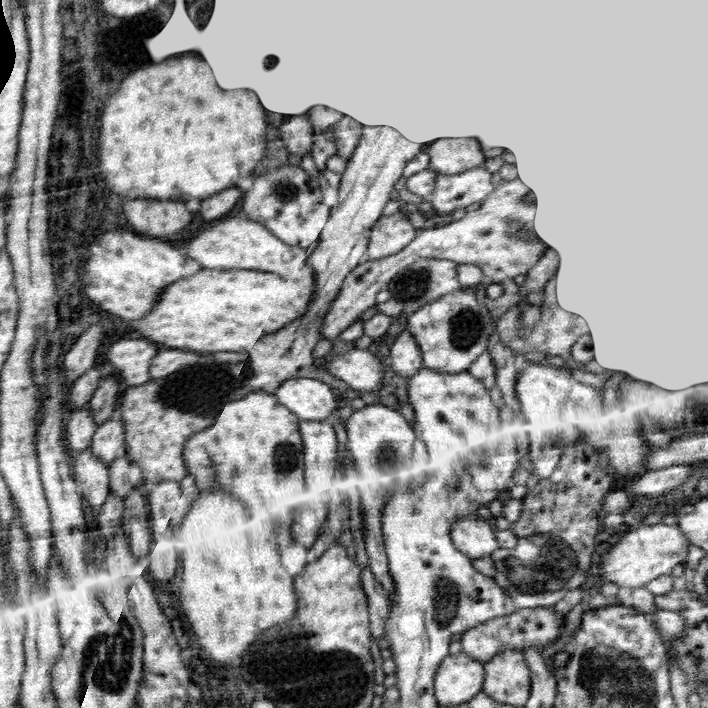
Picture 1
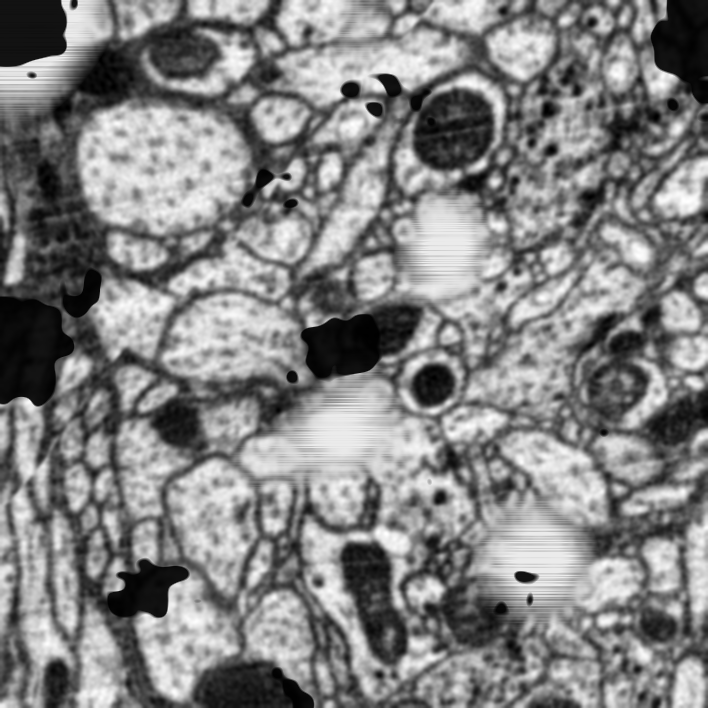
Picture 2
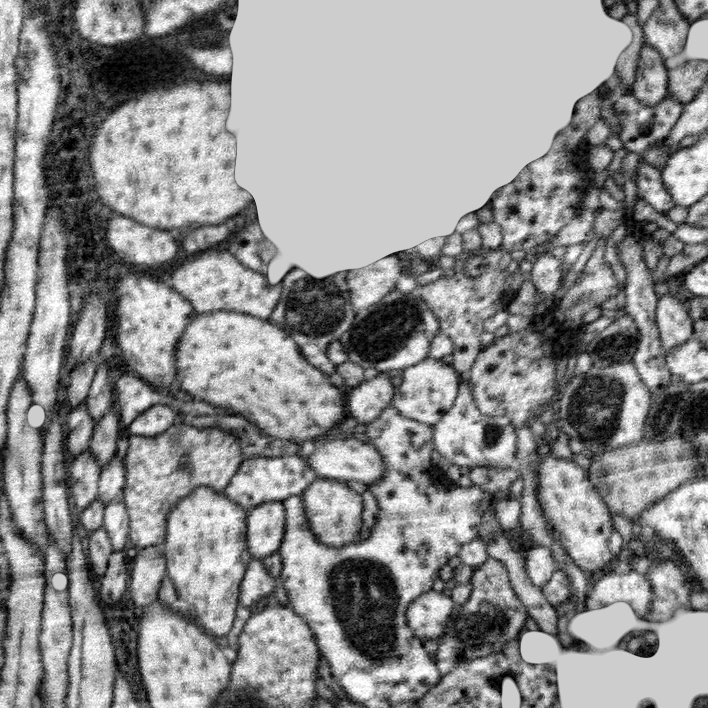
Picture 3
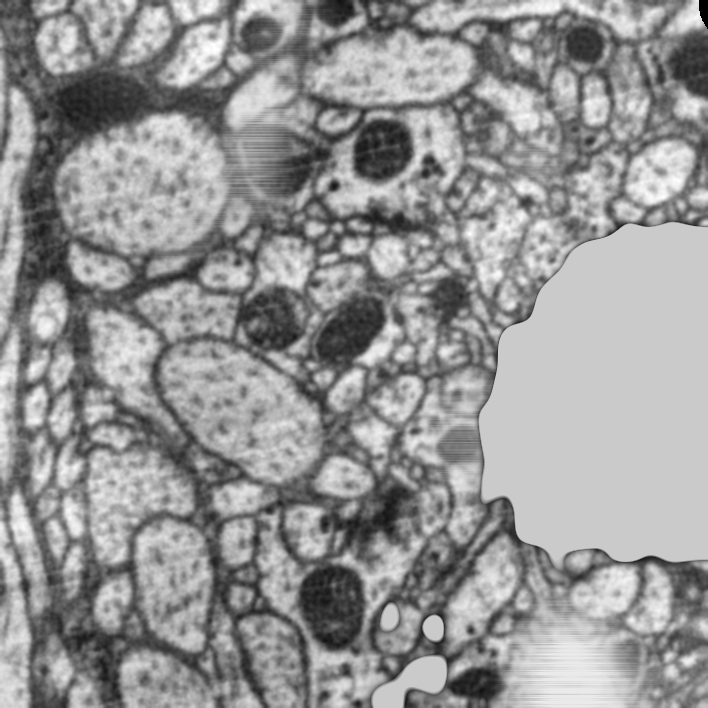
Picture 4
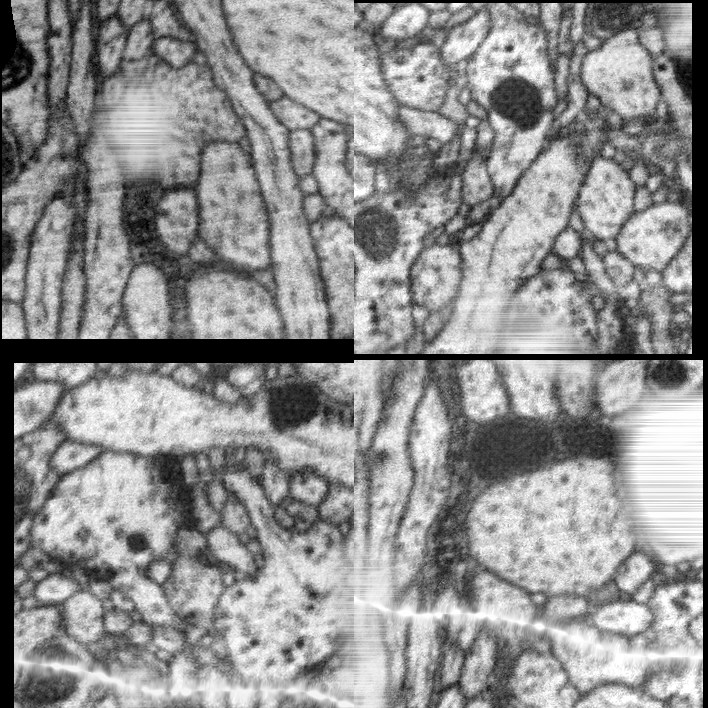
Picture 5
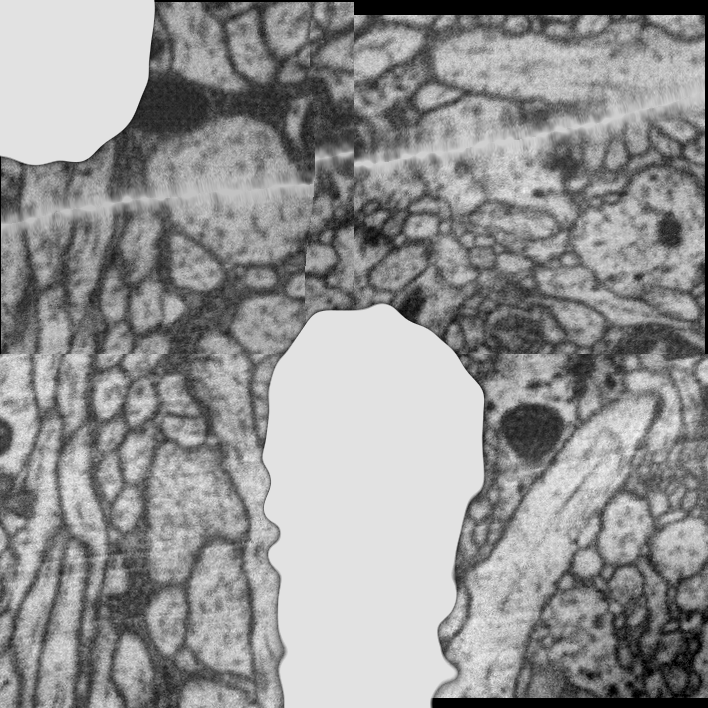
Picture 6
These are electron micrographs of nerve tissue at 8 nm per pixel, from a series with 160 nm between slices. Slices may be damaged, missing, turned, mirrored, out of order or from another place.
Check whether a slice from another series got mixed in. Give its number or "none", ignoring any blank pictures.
none

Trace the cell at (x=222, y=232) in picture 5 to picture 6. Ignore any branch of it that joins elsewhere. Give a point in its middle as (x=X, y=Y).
(x=219, y=623)

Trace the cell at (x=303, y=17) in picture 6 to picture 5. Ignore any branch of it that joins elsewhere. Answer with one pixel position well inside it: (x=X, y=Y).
(x=623, y=383)

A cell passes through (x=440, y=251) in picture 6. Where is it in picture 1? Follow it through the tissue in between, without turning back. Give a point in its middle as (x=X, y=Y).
(x=455, y=153)

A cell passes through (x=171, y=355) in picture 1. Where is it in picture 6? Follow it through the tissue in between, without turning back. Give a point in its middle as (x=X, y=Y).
(x=191, y=432)

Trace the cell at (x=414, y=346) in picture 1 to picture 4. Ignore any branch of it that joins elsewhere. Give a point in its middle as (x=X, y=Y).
(x=348, y=392)

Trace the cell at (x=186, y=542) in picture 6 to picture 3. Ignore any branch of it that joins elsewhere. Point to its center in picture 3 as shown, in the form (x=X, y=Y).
(x=160, y=472)

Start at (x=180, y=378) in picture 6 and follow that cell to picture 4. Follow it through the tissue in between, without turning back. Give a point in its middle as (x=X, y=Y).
(x=95, y=410)

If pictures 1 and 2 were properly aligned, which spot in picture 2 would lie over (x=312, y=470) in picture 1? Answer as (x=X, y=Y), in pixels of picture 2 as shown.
(x=265, y=518)

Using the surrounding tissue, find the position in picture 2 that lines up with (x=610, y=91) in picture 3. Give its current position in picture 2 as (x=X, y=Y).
(x=627, y=96)

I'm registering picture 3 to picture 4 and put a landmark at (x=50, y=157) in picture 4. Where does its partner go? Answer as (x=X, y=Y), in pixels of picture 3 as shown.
(x=102, y=129)

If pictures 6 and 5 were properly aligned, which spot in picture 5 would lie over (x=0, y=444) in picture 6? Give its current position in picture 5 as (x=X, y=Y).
(x=20, y=73)

